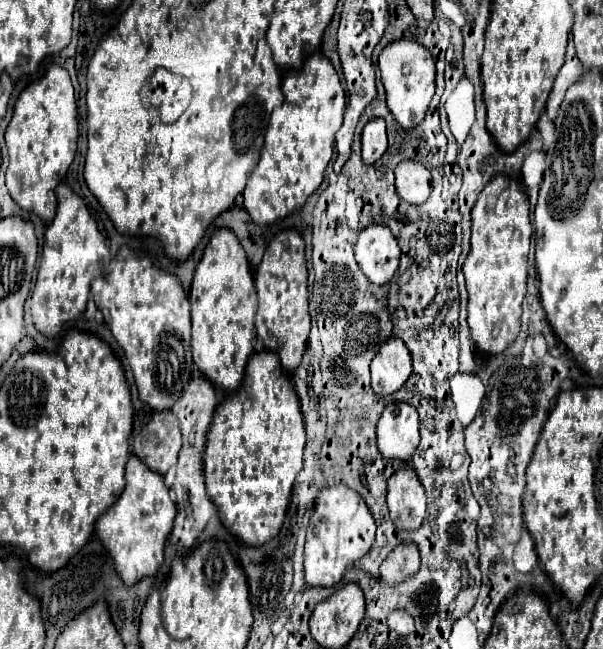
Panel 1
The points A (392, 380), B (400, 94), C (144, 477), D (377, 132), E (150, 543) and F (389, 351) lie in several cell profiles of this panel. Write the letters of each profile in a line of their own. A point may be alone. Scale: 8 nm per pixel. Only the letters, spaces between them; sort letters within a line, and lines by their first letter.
A F
B
C E
D

